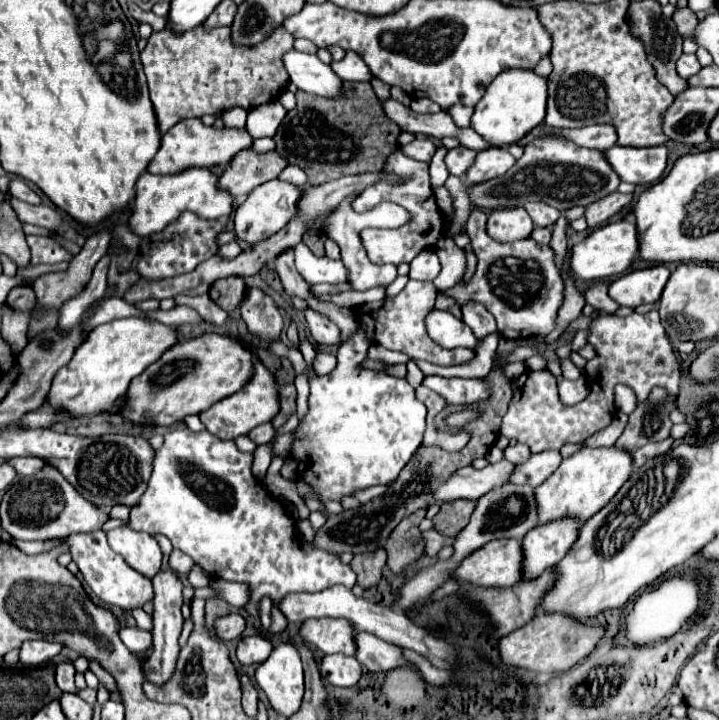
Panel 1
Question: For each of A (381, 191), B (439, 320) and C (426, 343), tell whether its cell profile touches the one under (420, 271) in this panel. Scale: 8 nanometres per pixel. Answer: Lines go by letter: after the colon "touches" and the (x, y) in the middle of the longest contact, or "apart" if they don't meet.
A: touches (421, 252)
B: apart
C: touches (421, 280)

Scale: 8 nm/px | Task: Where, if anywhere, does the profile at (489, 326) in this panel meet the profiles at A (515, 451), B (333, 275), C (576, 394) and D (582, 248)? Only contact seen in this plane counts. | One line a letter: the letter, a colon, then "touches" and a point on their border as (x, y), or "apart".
A: apart
B: apart
C: apart
D: apart

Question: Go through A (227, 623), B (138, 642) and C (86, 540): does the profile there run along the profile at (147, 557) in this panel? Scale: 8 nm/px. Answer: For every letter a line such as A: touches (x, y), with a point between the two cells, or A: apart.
A: apart
B: apart
C: touches (125, 559)

